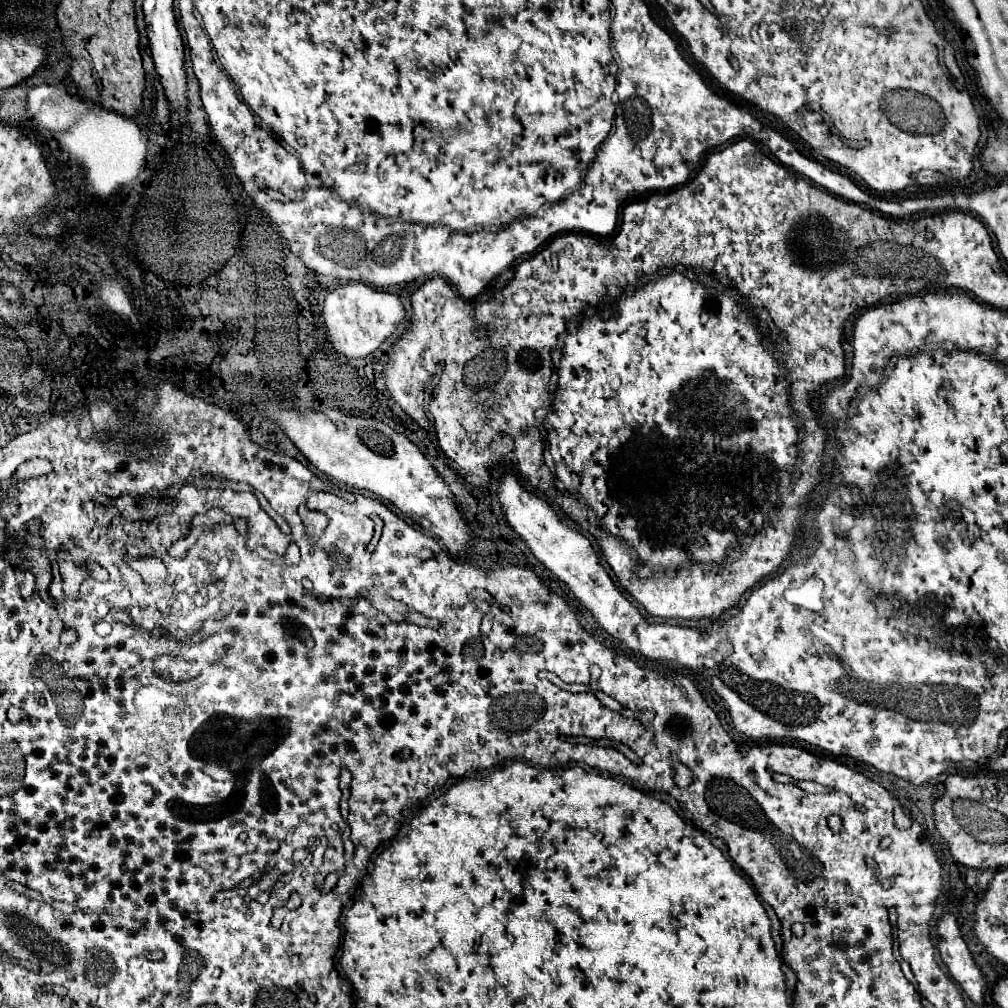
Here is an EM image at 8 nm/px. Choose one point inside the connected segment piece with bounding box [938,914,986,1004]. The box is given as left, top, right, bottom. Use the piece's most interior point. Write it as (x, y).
(953, 949)

